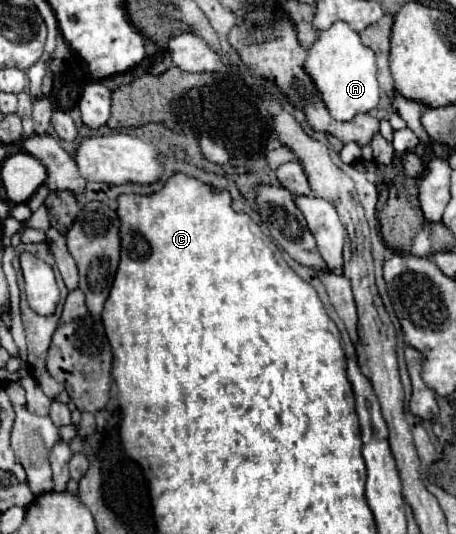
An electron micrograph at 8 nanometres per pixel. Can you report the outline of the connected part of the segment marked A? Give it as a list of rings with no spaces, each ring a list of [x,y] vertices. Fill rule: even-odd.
[[[338,21],[320,33],[320,39],[308,51],[306,71],[314,79],[330,115],[336,121],[350,121],[358,113],[368,113],[380,101],[374,51],[366,47],[360,41],[360,35],[344,21]]]

